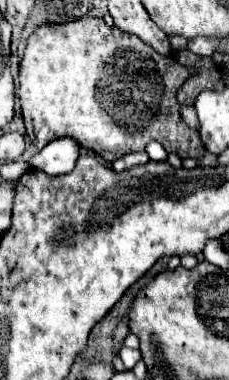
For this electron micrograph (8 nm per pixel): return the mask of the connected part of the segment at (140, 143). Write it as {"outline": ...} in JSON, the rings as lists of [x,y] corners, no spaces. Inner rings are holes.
{"outline":[[[80,18],[70,24],[42,24],[28,38],[26,52],[18,72],[18,96],[22,116],[32,126],[34,144],[42,150],[56,138],[70,136],[82,148],[98,154],[106,162],[114,162],[128,152],[144,150],[150,140],[160,142],[166,152],[176,152],[180,158],[200,160],[206,152],[198,130],[192,130],[180,118],[176,92],[190,76],[190,70],[180,66],[174,56],[162,56],[146,46],[138,36],[130,36],[116,26],[106,26],[102,18]]]}

